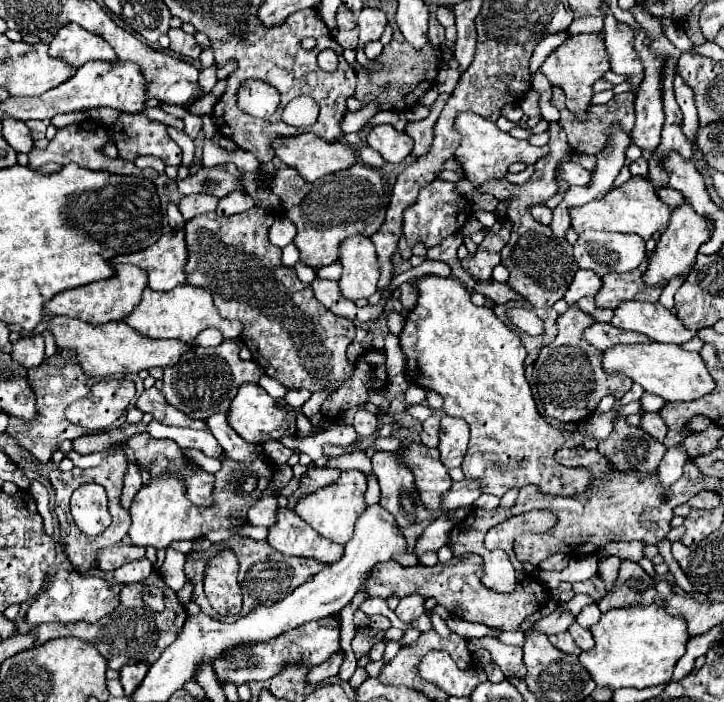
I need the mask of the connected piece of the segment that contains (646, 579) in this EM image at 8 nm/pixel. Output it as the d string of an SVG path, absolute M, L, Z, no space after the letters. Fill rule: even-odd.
M623 561L619 575L615 579L613 589L599 601L601 613L613 607L635 607L635 605L651 605L657 601L655 579L645 573L639 563Z

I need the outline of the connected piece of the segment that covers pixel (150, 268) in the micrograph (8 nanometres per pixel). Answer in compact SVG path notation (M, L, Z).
M169 231L155 245L131 255L121 255L121 263L133 263L147 273L149 289L153 291L171 291L183 285L185 259L187 247L183 231Z

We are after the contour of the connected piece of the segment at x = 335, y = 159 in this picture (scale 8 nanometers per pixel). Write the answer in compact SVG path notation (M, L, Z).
M313 133L277 137L273 139L273 149L285 165L297 169L299 175L309 183L355 163L355 153L347 145L339 141L327 143Z

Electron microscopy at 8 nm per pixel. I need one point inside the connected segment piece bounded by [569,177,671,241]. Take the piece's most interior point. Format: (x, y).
(634, 207)

